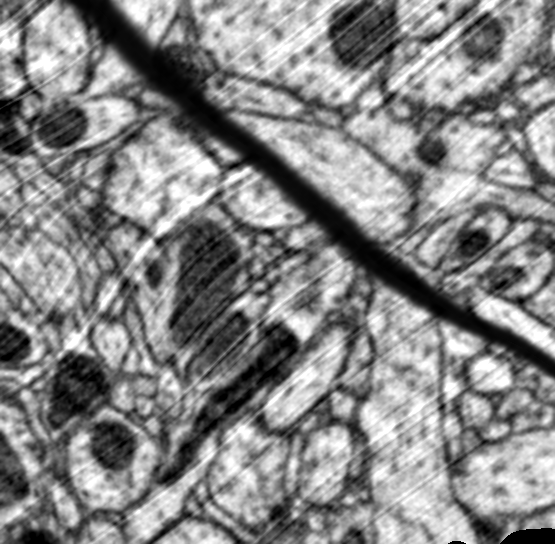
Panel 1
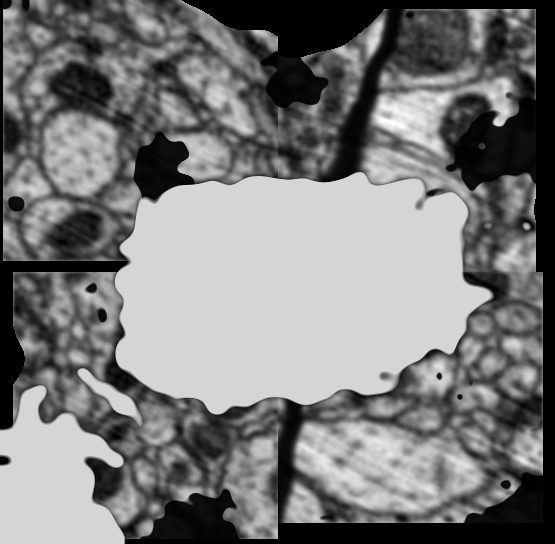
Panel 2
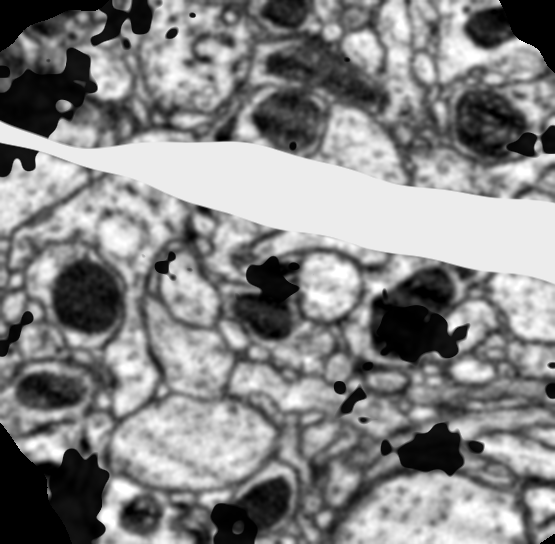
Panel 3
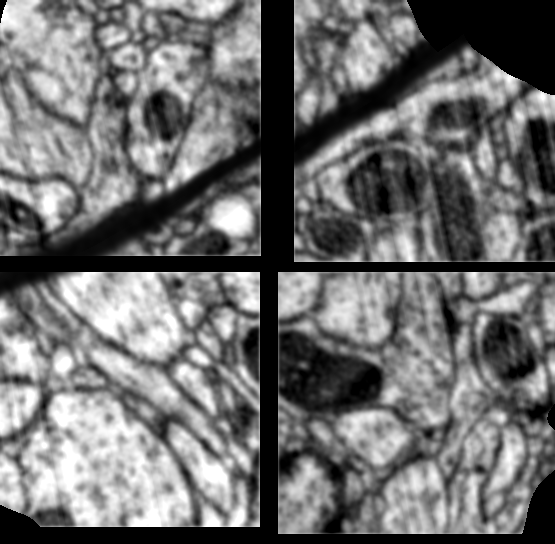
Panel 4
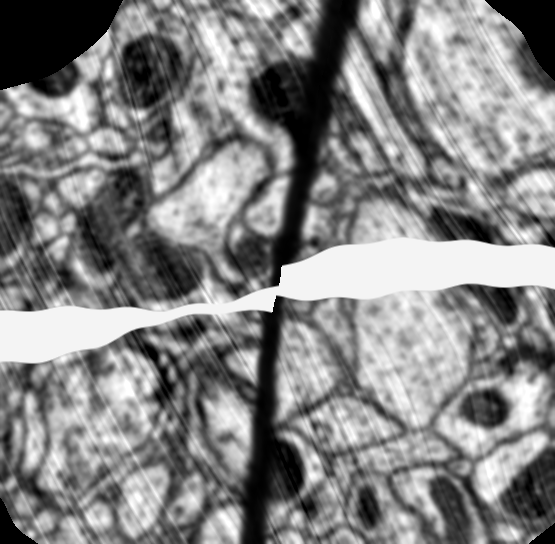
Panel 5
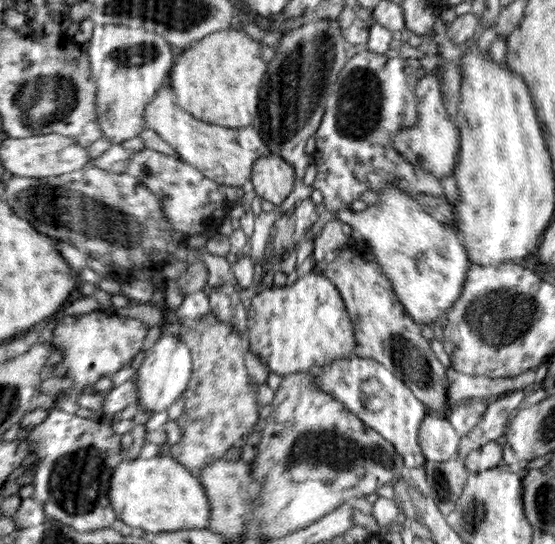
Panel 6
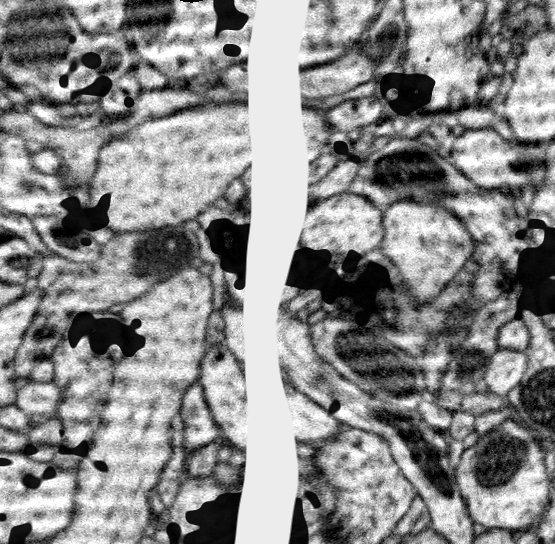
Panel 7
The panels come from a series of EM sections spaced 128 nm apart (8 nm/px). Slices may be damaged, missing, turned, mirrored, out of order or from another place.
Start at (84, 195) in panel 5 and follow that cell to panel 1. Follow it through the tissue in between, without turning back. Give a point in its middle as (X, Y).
(112, 341)

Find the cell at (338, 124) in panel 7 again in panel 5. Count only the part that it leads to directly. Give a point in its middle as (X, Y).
(360, 142)

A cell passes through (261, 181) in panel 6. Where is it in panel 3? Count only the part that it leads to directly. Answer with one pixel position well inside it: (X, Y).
(186, 293)

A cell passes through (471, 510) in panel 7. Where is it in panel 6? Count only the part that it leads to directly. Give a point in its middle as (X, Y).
(489, 516)

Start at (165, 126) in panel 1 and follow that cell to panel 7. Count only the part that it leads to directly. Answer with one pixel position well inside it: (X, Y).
(427, 243)

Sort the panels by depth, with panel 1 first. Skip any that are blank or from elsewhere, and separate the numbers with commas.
1, 7, 4, 5, 3, 2, 6

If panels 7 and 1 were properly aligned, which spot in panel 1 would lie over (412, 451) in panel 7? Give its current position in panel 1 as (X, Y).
(201, 443)

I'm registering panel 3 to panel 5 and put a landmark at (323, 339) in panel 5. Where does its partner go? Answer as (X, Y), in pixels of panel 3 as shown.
(216, 366)

